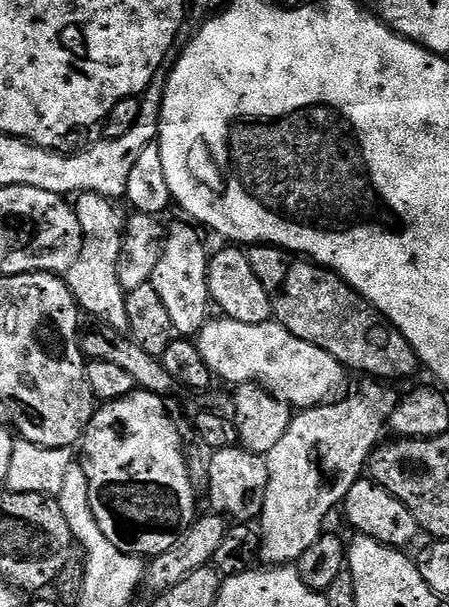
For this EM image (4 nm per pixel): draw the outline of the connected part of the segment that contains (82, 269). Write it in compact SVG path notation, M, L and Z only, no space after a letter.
M87 192L76 197L75 211L81 231L81 249L63 279L77 300L77 307L86 317L107 322L107 326L115 326L115 330L128 333L126 293L119 282L119 254L125 237L126 217L121 216L117 207L114 201L99 194Z

